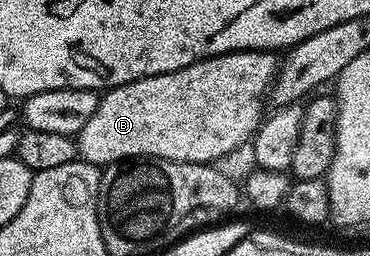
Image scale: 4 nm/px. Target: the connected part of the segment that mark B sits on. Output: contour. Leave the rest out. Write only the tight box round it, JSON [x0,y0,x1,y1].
[77,50,280,168]

